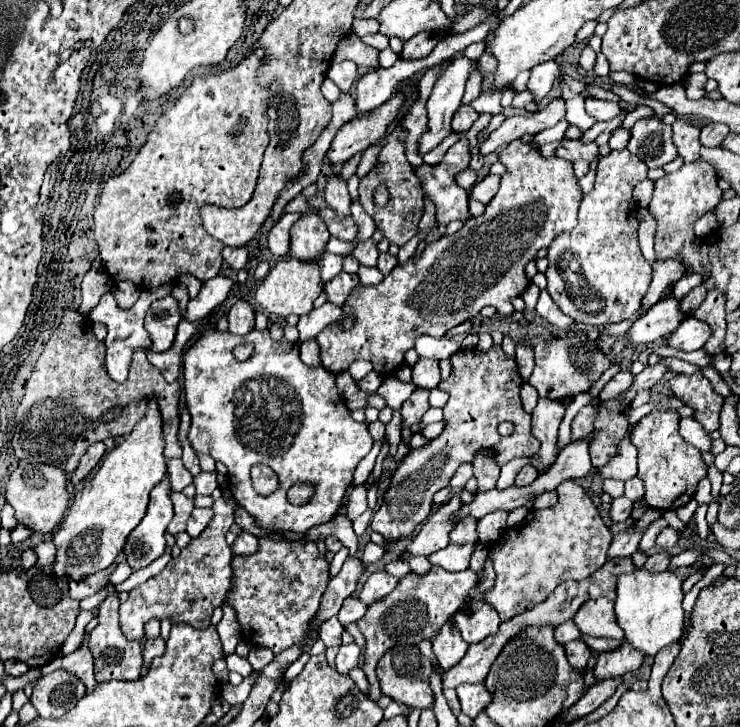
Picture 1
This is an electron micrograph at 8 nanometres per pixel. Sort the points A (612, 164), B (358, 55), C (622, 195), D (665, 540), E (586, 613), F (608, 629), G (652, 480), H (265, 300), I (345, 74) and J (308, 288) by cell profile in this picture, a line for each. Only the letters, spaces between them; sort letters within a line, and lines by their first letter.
A C
B
D
E F
G
H J
I

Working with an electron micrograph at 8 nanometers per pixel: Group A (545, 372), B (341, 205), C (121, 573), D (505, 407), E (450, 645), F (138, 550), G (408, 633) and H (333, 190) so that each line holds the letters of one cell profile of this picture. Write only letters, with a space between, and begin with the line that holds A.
A
B H
C
D
E
F
G

